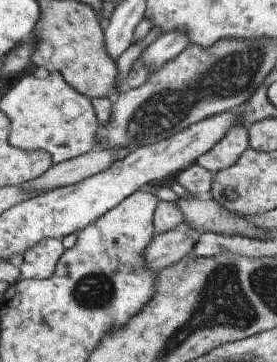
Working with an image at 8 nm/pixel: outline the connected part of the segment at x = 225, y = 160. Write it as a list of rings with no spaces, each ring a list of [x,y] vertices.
[[[242,124],[232,126],[206,153],[197,157],[196,164],[207,169],[211,174],[236,163],[240,154],[248,148],[247,128]]]

